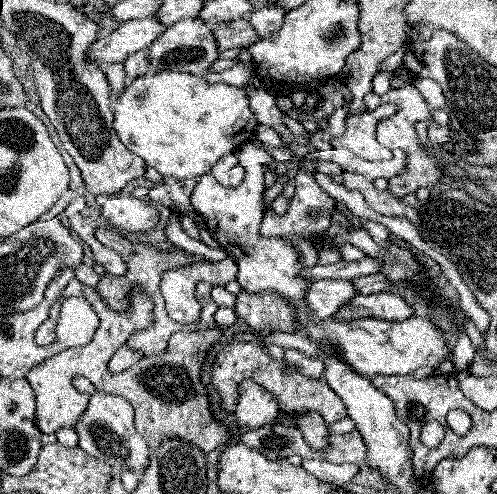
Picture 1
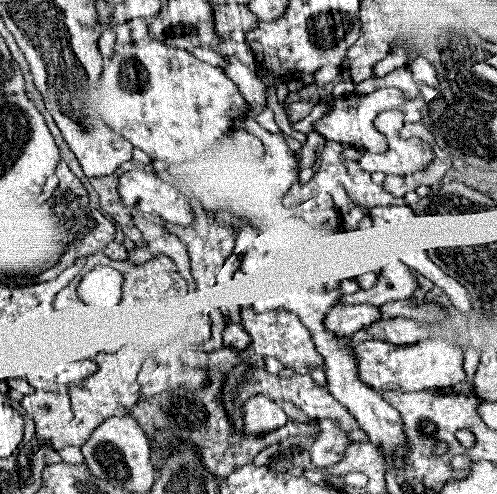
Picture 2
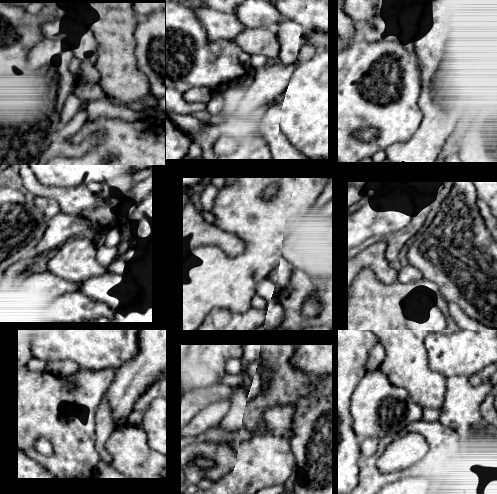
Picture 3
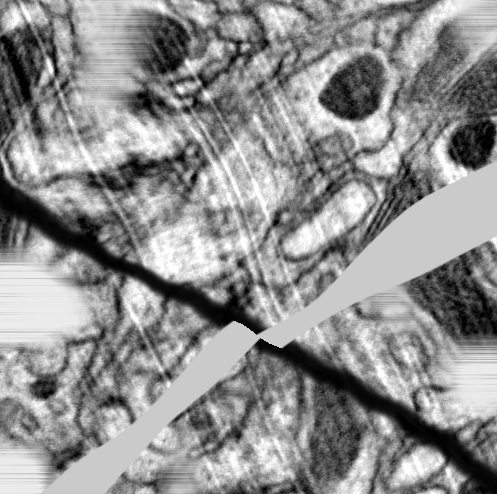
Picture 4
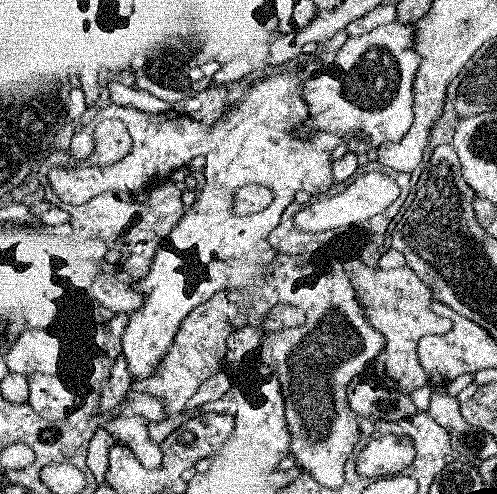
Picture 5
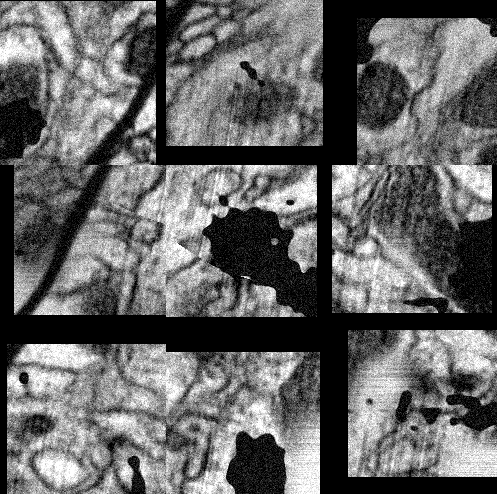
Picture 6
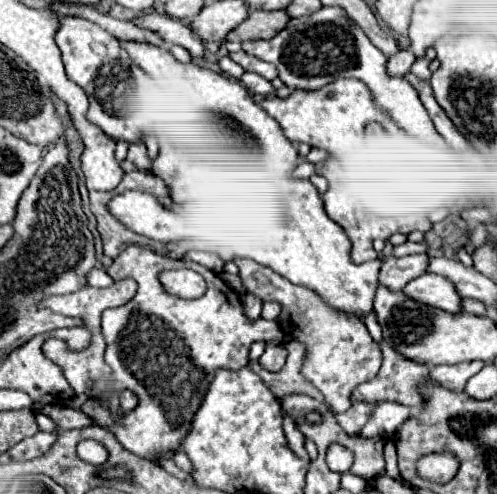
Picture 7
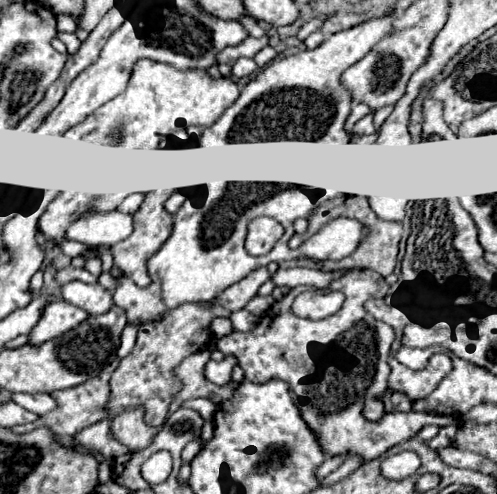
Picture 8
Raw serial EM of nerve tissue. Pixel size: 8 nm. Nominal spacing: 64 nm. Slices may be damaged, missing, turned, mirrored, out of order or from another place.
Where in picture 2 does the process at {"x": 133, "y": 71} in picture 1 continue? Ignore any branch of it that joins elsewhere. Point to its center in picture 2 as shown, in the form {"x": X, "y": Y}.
{"x": 136, "y": 31}

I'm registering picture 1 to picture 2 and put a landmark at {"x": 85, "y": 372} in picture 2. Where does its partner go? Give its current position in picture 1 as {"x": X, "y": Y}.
{"x": 54, "y": 363}

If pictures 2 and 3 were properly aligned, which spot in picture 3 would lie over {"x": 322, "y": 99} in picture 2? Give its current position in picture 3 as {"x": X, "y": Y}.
{"x": 176, "y": 121}

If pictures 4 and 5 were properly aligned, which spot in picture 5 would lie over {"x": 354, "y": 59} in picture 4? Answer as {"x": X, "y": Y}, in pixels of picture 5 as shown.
{"x": 369, "y": 50}

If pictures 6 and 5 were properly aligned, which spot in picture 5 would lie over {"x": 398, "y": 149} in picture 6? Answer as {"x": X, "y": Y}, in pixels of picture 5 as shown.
{"x": 396, "y": 129}

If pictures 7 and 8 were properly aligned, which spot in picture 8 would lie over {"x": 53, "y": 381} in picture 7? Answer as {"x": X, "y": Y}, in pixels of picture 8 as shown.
{"x": 443, "y": 393}

